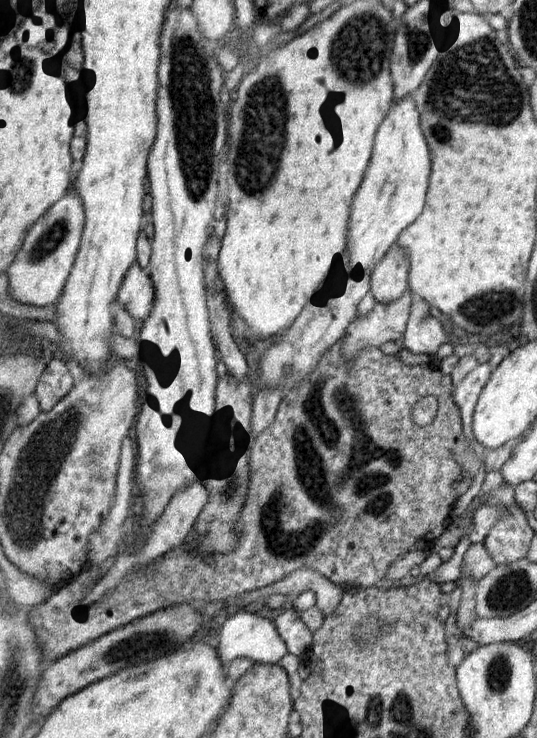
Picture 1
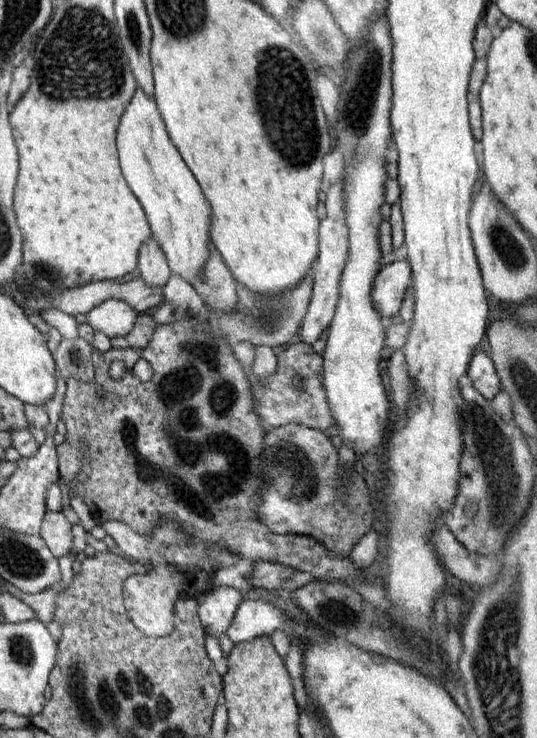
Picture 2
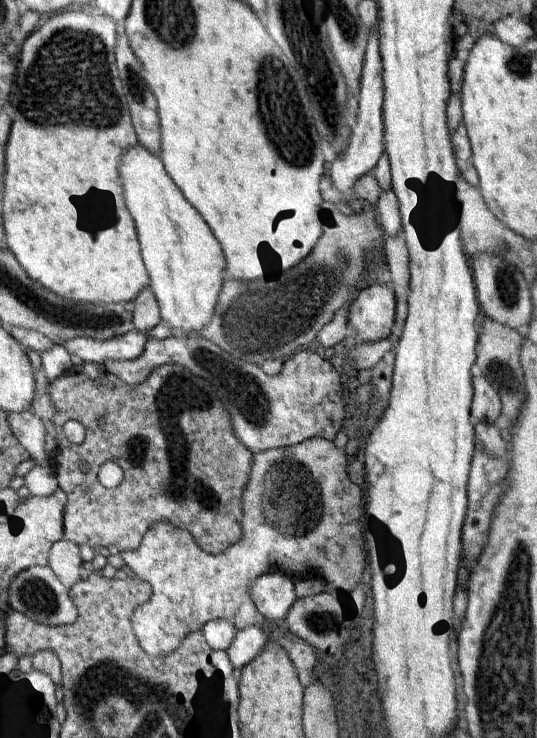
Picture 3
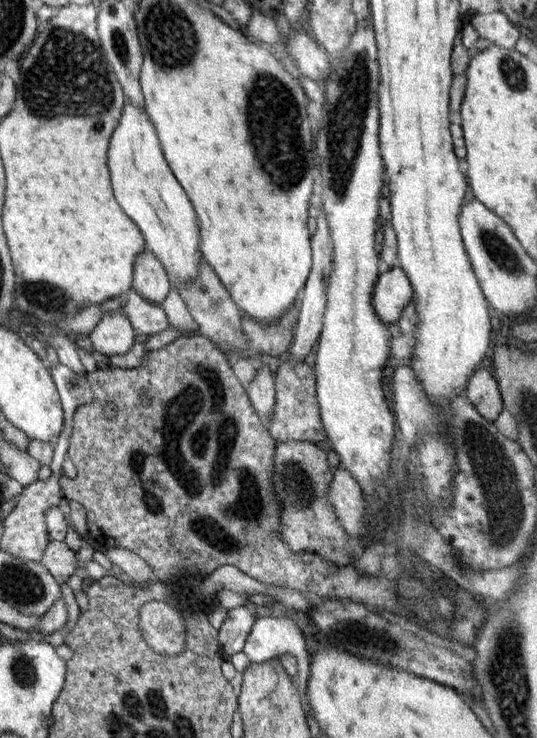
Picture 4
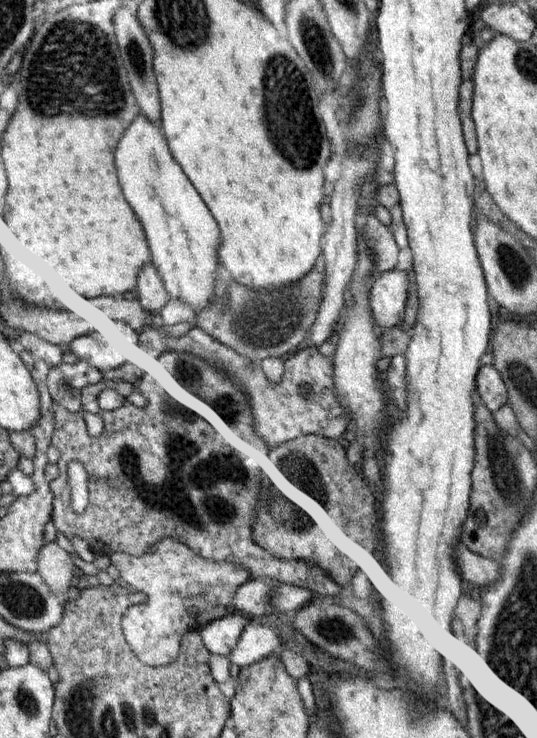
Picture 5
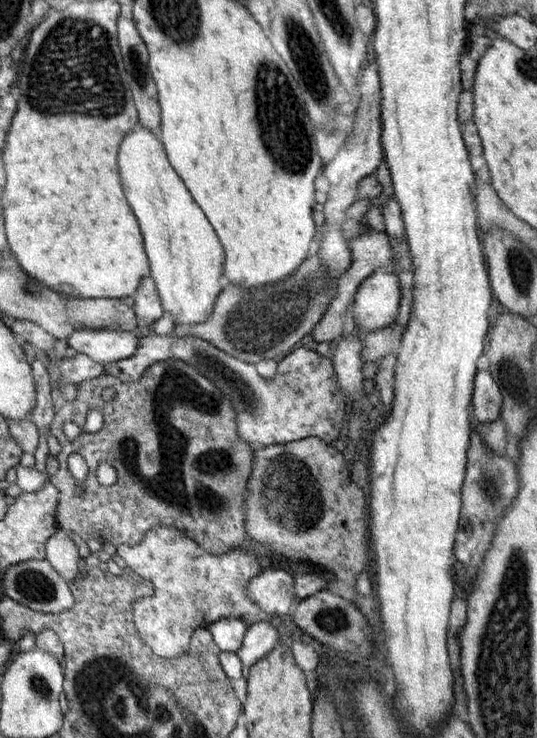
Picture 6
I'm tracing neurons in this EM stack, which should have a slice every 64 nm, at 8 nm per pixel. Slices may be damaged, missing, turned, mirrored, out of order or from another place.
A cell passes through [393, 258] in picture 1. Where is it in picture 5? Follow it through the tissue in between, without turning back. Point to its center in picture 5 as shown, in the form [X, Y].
[152, 296]

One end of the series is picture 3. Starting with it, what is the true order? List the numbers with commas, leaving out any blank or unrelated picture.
3, 6, 5, 2, 4, 1

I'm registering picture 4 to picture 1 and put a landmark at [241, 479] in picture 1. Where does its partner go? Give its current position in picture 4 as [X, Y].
[288, 475]

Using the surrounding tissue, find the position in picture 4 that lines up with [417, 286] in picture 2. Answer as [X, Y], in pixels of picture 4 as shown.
[416, 298]

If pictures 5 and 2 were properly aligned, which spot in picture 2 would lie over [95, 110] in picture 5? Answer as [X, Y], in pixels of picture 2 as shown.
[100, 95]

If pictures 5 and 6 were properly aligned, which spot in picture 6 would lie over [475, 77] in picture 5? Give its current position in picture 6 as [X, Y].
[477, 84]

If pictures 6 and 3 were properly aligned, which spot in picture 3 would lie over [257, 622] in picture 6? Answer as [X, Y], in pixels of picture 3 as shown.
[252, 622]

